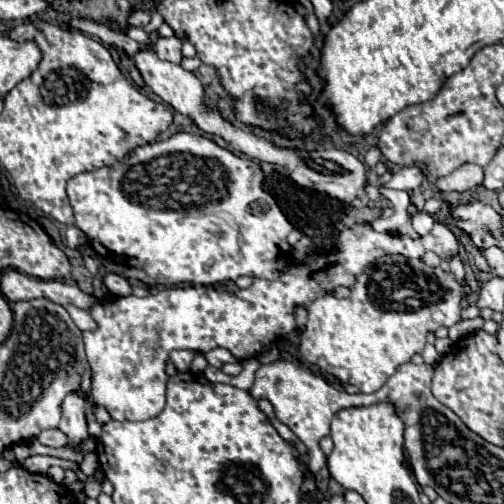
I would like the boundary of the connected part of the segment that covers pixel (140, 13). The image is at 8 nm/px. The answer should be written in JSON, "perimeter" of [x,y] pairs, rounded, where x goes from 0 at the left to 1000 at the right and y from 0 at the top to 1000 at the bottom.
{"perimeter":[[[264,20],[256,32],[252,32],[252,48],[256,52],[276,52],[284,56],[300,36],[300,24],[296,20]]]}

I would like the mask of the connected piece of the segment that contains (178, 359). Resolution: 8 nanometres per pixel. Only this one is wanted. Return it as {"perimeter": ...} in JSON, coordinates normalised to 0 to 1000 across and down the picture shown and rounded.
{"perimeter":[[[347,694],[337,700],[337,716],[353,736],[371,738],[385,704],[387,698],[379,694]]]}

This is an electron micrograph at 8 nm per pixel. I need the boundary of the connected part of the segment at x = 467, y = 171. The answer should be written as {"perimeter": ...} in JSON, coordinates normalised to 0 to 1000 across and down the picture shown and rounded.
{"perimeter":[[[923,325],[915,333],[907,333],[903,341],[895,341],[891,349],[867,353],[863,373],[871,381],[899,381],[899,377],[923,381],[923,377],[938,377],[954,361],[958,361],[958,333],[946,325]]]}

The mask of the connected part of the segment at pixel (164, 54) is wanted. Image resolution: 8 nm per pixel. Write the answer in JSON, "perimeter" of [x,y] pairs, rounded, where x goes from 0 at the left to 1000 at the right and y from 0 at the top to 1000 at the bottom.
{"perimeter":[[[339,71],[339,75],[315,75],[312,87],[308,87],[308,103],[315,115],[323,119],[335,119],[343,127],[355,127],[359,123],[359,79]]]}

